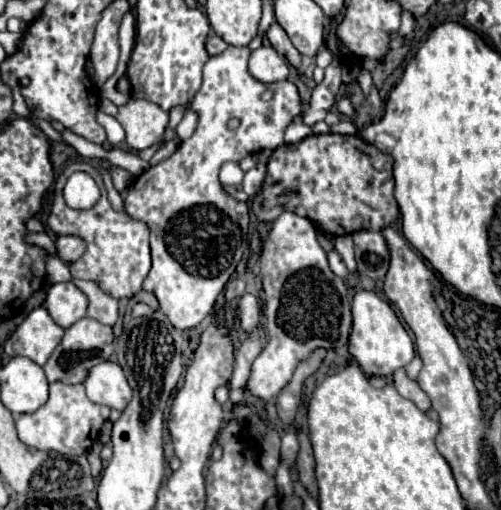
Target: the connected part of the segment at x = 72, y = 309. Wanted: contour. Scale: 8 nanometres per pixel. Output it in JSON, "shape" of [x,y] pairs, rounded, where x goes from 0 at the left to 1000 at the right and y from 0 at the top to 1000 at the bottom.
{"shape":[[[112,555],[96,567],[88,602],[96,606],[108,633],[136,645],[172,618],[176,586],[148,555]]]}

